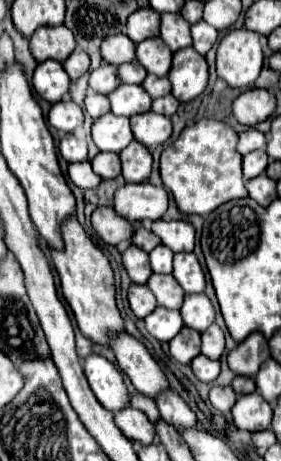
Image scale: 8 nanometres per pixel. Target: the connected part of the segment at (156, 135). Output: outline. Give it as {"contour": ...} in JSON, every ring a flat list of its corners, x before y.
{"contour":[[153,110,131,116,131,126,135,140,147,148,159,146,171,136,171,120]]}

